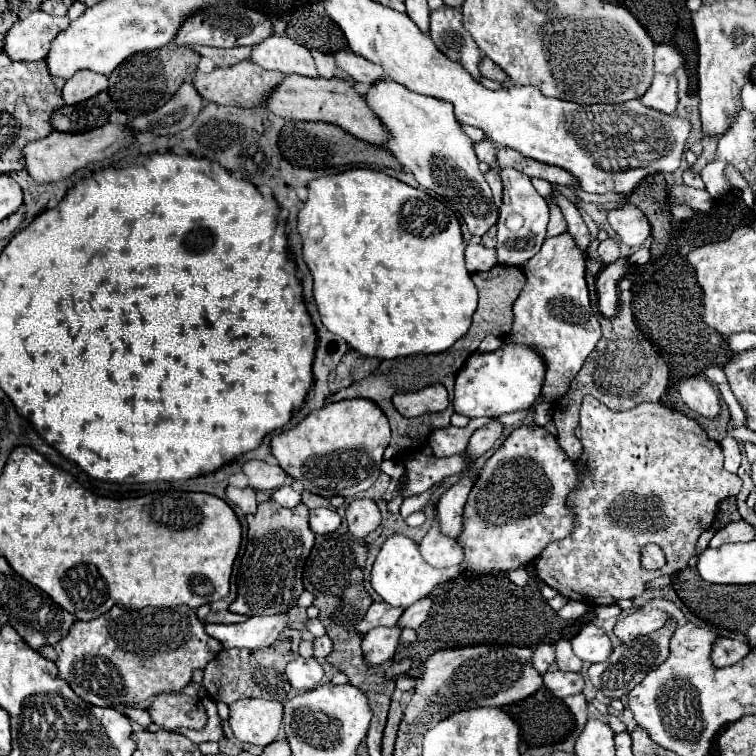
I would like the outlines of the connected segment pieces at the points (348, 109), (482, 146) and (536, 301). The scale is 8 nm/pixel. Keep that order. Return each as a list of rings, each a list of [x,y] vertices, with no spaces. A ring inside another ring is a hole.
[[[288,76],[284,82],[272,92],[272,96],[266,102],[266,108],[270,108],[276,116],[286,118],[286,120],[320,120],[320,122],[330,122],[346,130],[348,134],[354,134],[362,138],[364,142],[384,146],[386,138],[386,128],[380,128],[378,116],[366,106],[366,98],[360,96],[354,86],[348,80],[342,78],[306,78],[306,76]]]
[[[488,138],[474,142],[474,150],[480,162],[488,162],[492,168],[496,168],[496,144]]]
[[[570,234],[548,238],[542,250],[524,264],[526,286],[514,302],[512,342],[522,342],[538,348],[546,360],[546,382],[542,394],[556,402],[568,392],[572,378],[582,368],[586,356],[600,340],[600,324],[592,312],[586,286],[588,254],[582,252]]]

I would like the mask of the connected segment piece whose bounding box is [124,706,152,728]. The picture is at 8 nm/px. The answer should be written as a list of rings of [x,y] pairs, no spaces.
[[[130,706],[130,708],[124,710],[124,714],[126,714],[130,720],[138,722],[140,726],[144,726],[144,728],[148,728],[148,726],[152,724],[152,718],[150,718],[148,710],[142,710],[142,708],[134,708],[134,706]]]

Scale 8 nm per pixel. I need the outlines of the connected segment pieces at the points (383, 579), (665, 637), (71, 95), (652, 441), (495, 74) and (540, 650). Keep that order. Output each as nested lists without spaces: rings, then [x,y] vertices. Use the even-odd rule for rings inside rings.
[[[392,534],[384,546],[380,548],[380,554],[372,566],[372,588],[384,598],[384,602],[388,602],[390,606],[398,606],[398,608],[408,608],[410,604],[418,602],[420,598],[428,596],[432,592],[434,586],[454,578],[460,574],[460,566],[456,568],[448,568],[448,570],[438,570],[432,568],[430,564],[424,562],[418,544],[404,536],[404,534]]]
[[[670,618],[662,630],[658,630],[658,632],[654,632],[654,634],[648,634],[648,636],[644,636],[644,638],[638,638],[638,640],[634,640],[634,642],[630,642],[630,644],[622,644],[622,646],[614,648],[612,654],[610,654],[610,658],[608,658],[606,662],[602,662],[602,664],[592,664],[592,666],[588,668],[590,682],[592,682],[604,696],[608,696],[608,698],[622,698],[622,696],[626,696],[636,684],[642,682],[642,678],[644,678],[650,670],[654,670],[656,666],[660,666],[660,664],[668,658],[668,644],[670,644],[668,640],[670,640],[670,636],[672,636],[676,625],[677,623],[674,618]]]
[[[78,70],[70,80],[66,80],[62,96],[66,104],[78,104],[96,96],[106,88],[108,88],[108,78],[104,74],[94,74],[92,70]]]
[[[584,396],[582,398],[582,406],[580,406],[580,442],[584,446],[584,452],[582,452],[582,460],[578,458],[576,462],[576,468],[580,470],[580,476],[582,476],[582,482],[580,482],[580,488],[572,494],[574,498],[574,514],[578,516],[578,524],[576,528],[572,530],[570,536],[554,542],[552,546],[548,546],[536,560],[536,572],[538,576],[548,584],[552,586],[554,590],[558,590],[562,596],[570,598],[570,600],[580,600],[580,602],[588,602],[588,604],[614,604],[618,602],[620,598],[634,598],[638,594],[642,594],[646,590],[646,584],[652,582],[654,578],[658,576],[664,576],[664,574],[672,574],[676,570],[682,570],[688,566],[688,560],[696,554],[696,542],[700,538],[700,534],[704,530],[710,528],[714,516],[716,516],[716,510],[720,506],[720,502],[728,496],[736,496],[742,488],[742,480],[738,474],[732,474],[728,470],[724,470],[722,466],[722,450],[720,450],[720,444],[710,440],[706,436],[706,432],[688,416],[684,416],[682,412],[676,412],[668,406],[664,406],[662,402],[642,402],[638,406],[634,406],[632,410],[626,410],[626,412],[612,412],[608,406],[604,406],[600,400],[596,400],[594,396]],[[646,544],[658,544],[666,556],[666,564],[658,570],[646,570],[642,568],[642,548]]]
[[[484,56],[482,62],[480,62],[480,74],[486,76],[486,78],[490,78],[490,80],[496,80],[496,82],[500,82],[500,84],[506,82],[506,78],[508,78],[494,62],[492,62],[490,58],[486,58],[486,56]]]
[[[542,644],[534,650],[534,658],[532,664],[540,674],[546,674],[546,670],[550,668],[550,664],[554,662],[554,646],[552,644]]]

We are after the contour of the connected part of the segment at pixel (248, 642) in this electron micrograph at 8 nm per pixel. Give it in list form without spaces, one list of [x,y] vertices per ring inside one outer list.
[[[288,614],[276,616],[252,616],[242,624],[206,624],[208,636],[222,642],[228,648],[258,650],[270,646],[278,634],[288,626]]]

